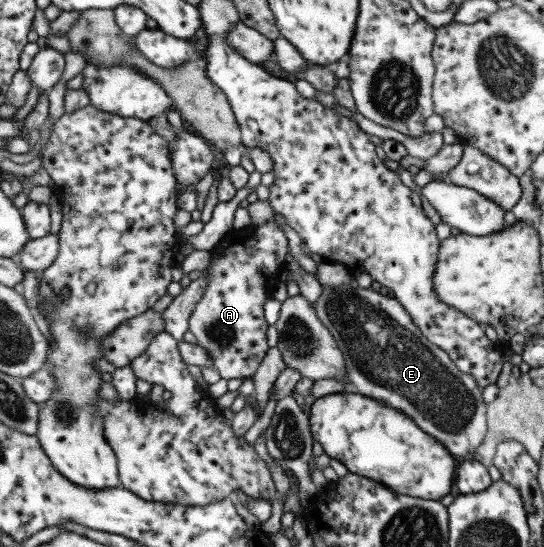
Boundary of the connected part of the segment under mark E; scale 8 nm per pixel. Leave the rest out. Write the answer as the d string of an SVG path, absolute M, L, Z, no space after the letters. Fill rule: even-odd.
M341 284L335 288L321 286L321 294L312 306L316 318L329 330L342 351L351 390L371 399L385 401L387 406L403 411L417 423L417 427L421 427L421 431L441 443L456 460L472 460L473 451L481 445L487 433L486 404L481 400L481 387L470 375L460 373L442 349L420 335L397 299L389 298L383 290Z

